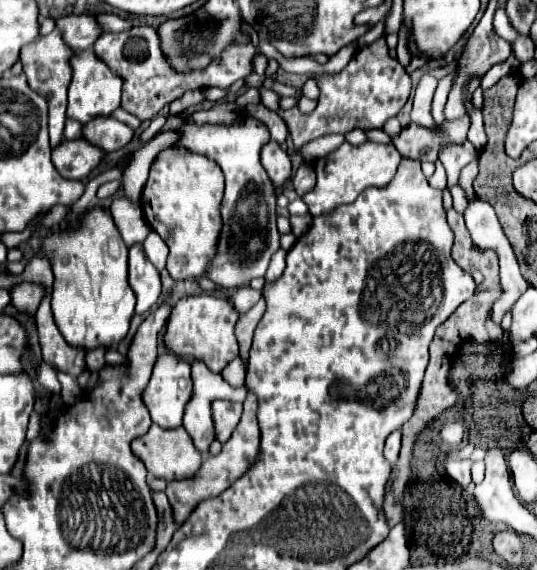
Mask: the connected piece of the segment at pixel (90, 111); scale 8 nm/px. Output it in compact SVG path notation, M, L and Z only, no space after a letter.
M79 50L69 60L73 78L69 84L69 106L67 106L67 118L79 120L81 124L97 118L97 116L109 116L115 108L119 108L121 102L121 80L119 76L111 74L107 64L95 56L91 50Z

